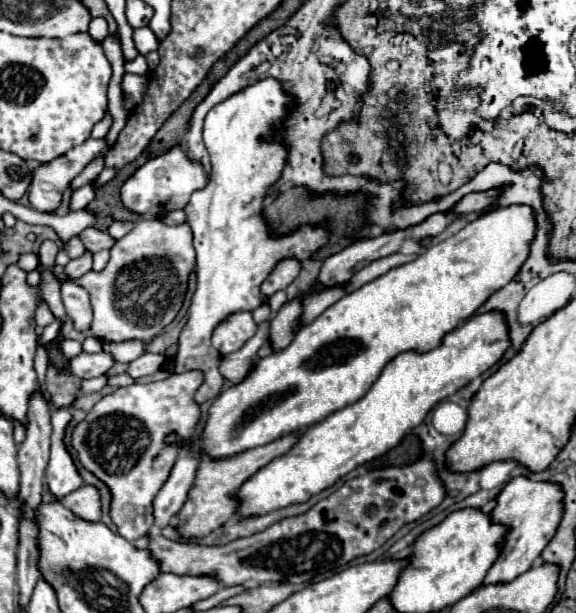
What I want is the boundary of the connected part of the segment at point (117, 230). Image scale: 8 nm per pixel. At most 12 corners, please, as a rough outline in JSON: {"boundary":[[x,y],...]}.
{"boundary":[[113,222],[107,228],[115,240],[135,228],[133,222]]}

